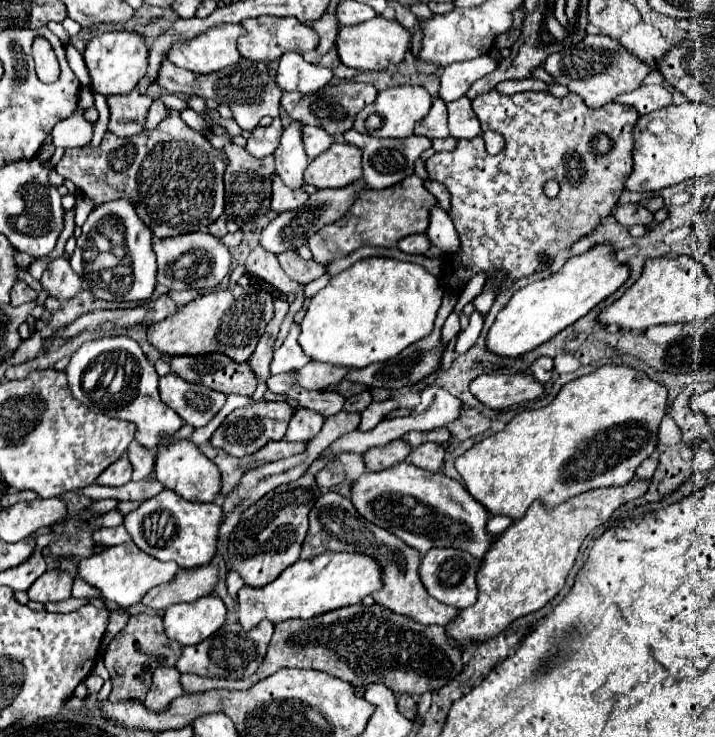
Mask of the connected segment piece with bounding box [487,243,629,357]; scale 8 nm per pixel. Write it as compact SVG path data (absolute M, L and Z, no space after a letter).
M609 243L595 245L589 251L571 257L555 275L519 289L499 311L489 329L487 347L497 355L519 357L587 315L597 303L613 295L627 279L629 267L615 259L615 249Z

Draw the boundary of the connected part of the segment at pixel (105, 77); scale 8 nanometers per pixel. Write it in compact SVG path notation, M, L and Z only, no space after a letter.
M113 31L91 39L83 51L83 59L91 77L89 91L101 93L105 97L131 93L137 87L143 73L147 71L147 57L147 45L137 33Z

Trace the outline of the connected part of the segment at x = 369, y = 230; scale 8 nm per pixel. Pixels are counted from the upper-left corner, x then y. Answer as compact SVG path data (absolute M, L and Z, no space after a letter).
M411 175L403 179L401 183L373 191L367 189L359 195L355 205L335 223L319 229L315 235L307 239L307 245L313 253L313 259L321 265L333 261L335 257L349 255L365 245L375 247L395 247L399 239L415 233L425 233L429 225L429 209L437 203L437 199L423 187L423 179L417 175Z

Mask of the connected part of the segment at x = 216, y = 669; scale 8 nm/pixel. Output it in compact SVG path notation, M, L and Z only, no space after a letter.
M261 621L255 629L245 631L239 629L239 623L225 623L223 629L201 641L199 645L187 645L181 651L179 661L175 667L179 667L181 673L195 673L203 677L223 677L223 679L241 679L251 673L261 665L267 645L273 635L273 625L271 621Z

